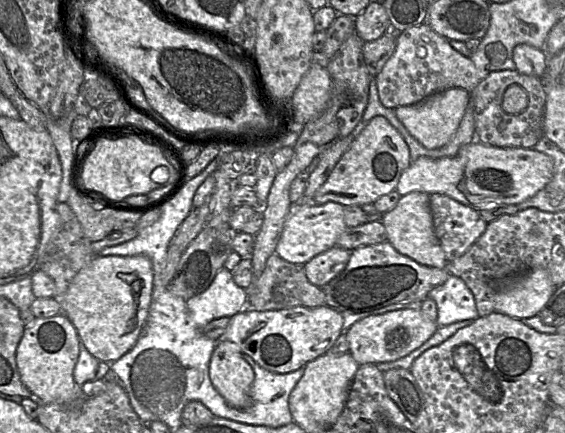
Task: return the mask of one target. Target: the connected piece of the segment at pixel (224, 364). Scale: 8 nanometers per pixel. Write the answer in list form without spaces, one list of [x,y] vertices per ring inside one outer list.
[[[217,340],[209,362],[209,377],[219,394],[232,407],[248,408],[255,374],[242,358],[241,349],[226,340]]]

